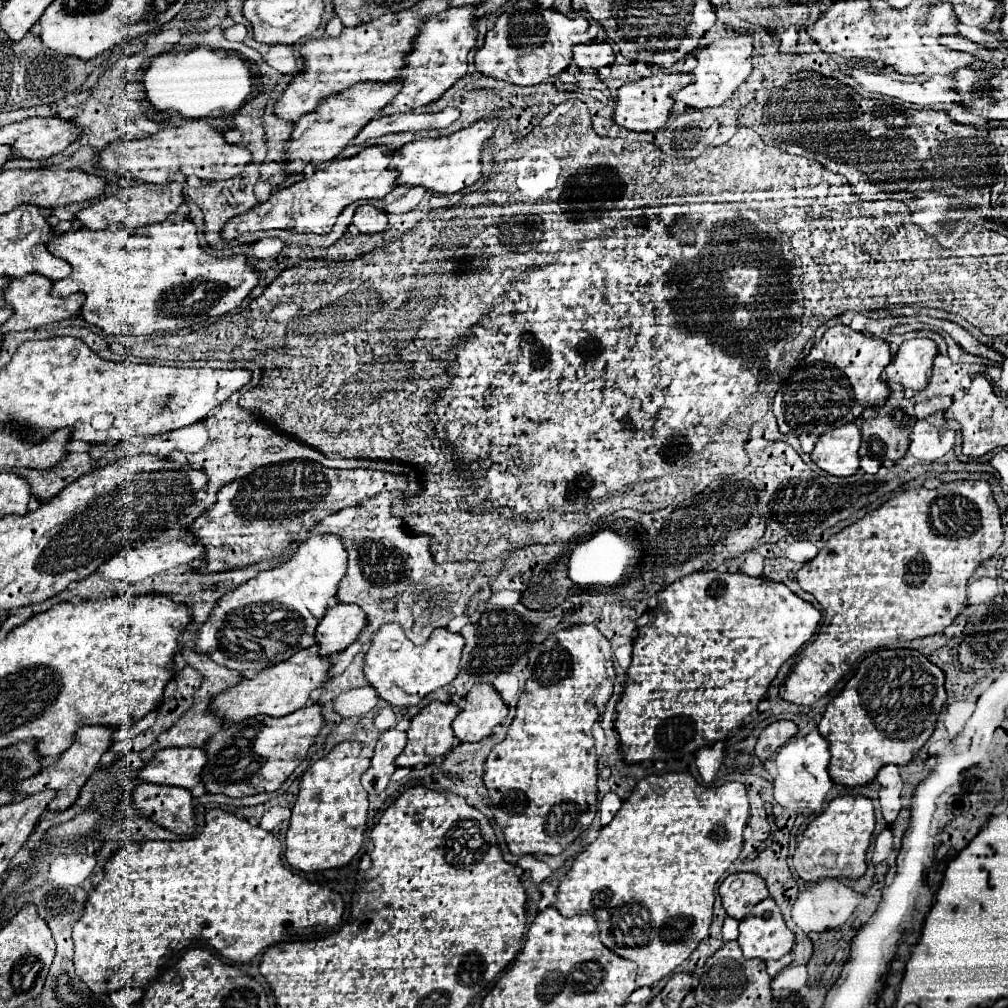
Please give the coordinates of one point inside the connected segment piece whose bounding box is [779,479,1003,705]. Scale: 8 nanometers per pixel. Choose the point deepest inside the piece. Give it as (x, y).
(900, 572)

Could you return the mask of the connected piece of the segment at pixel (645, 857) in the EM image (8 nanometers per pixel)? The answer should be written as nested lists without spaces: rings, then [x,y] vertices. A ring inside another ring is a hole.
[[[687,773],[649,775],[639,781],[599,837],[573,861],[559,885],[555,907],[565,917],[571,917],[573,911],[593,915],[601,931],[601,943],[619,957],[637,963],[639,987],[653,985],[679,967],[707,935],[713,919],[715,883],[741,855],[747,817],[749,801],[743,783],[725,783],[713,789]]]

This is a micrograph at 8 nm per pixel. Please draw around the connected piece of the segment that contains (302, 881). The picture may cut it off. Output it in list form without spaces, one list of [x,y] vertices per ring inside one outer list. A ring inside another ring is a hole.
[[[211,809],[205,815],[205,829],[193,839],[125,844],[105,863],[103,873],[103,881],[89,893],[83,915],[73,925],[73,965],[93,993],[145,987],[171,953],[189,947],[211,947],[231,963],[249,963],[273,943],[337,929],[345,911],[339,893],[283,865],[281,843],[275,835],[223,809]]]

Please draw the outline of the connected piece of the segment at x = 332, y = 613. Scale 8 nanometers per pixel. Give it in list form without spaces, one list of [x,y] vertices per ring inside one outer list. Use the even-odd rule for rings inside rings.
[[[337,603],[329,607],[327,615],[317,627],[315,639],[319,643],[321,655],[333,655],[343,649],[347,649],[357,635],[367,625],[367,615],[363,615],[361,607],[355,607],[355,603]]]

